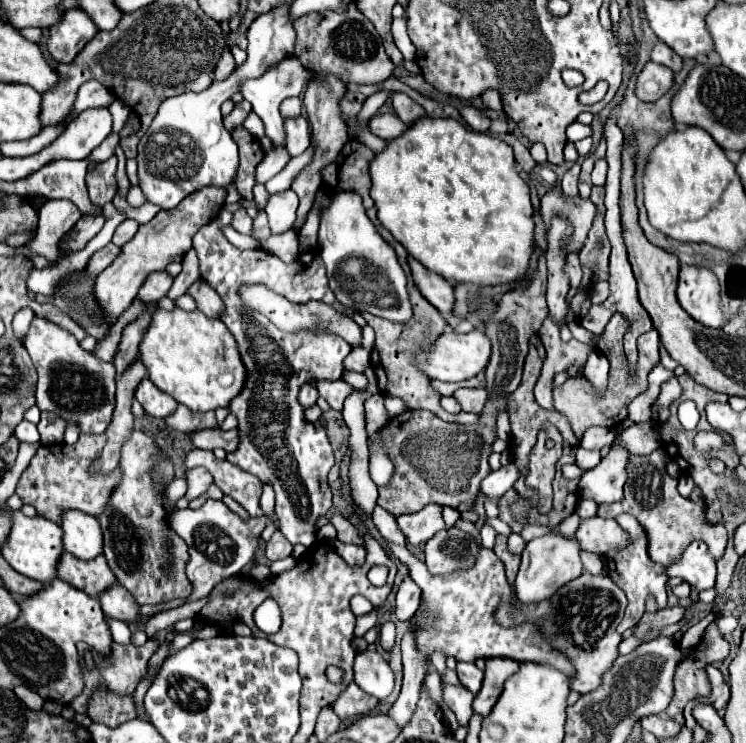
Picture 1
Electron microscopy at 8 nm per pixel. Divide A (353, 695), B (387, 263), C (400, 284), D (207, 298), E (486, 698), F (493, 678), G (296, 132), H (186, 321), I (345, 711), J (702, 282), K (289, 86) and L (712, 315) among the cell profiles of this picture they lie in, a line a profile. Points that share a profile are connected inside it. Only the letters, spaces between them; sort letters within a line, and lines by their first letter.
A I
B C
D
E F
G
H
J L
K

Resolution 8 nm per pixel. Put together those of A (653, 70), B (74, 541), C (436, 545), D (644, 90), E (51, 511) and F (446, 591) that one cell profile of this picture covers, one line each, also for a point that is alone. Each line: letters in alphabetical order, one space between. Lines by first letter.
A D
B
C
E
F

